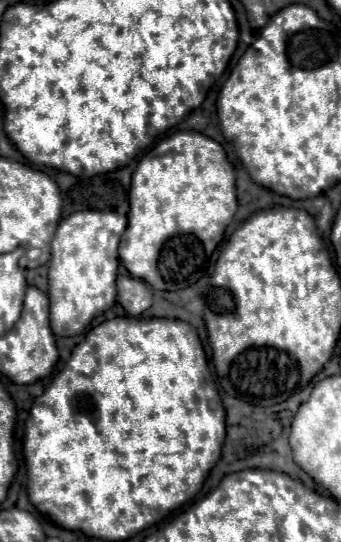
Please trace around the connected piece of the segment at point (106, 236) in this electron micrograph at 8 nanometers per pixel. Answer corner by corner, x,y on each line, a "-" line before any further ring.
114,210
76,211
68,219
60,221
52,239
52,257
47,264
49,317
54,335
78,335
98,313
104,313
114,305
118,243
124,229
126,217

